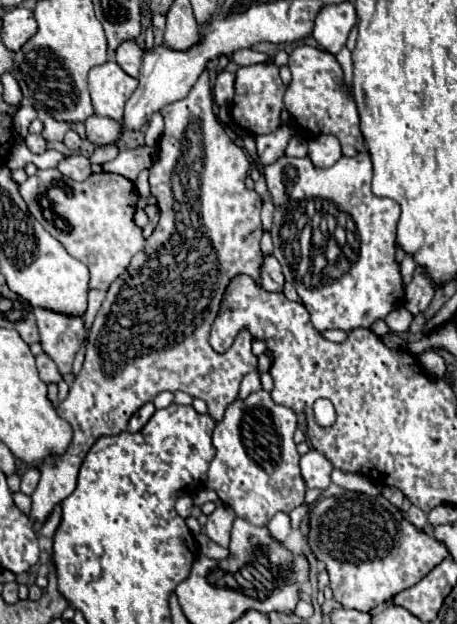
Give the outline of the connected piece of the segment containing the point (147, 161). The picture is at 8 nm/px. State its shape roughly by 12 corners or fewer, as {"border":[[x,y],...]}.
{"border":[[149,145],[123,149],[103,171],[131,181],[157,159]]}

